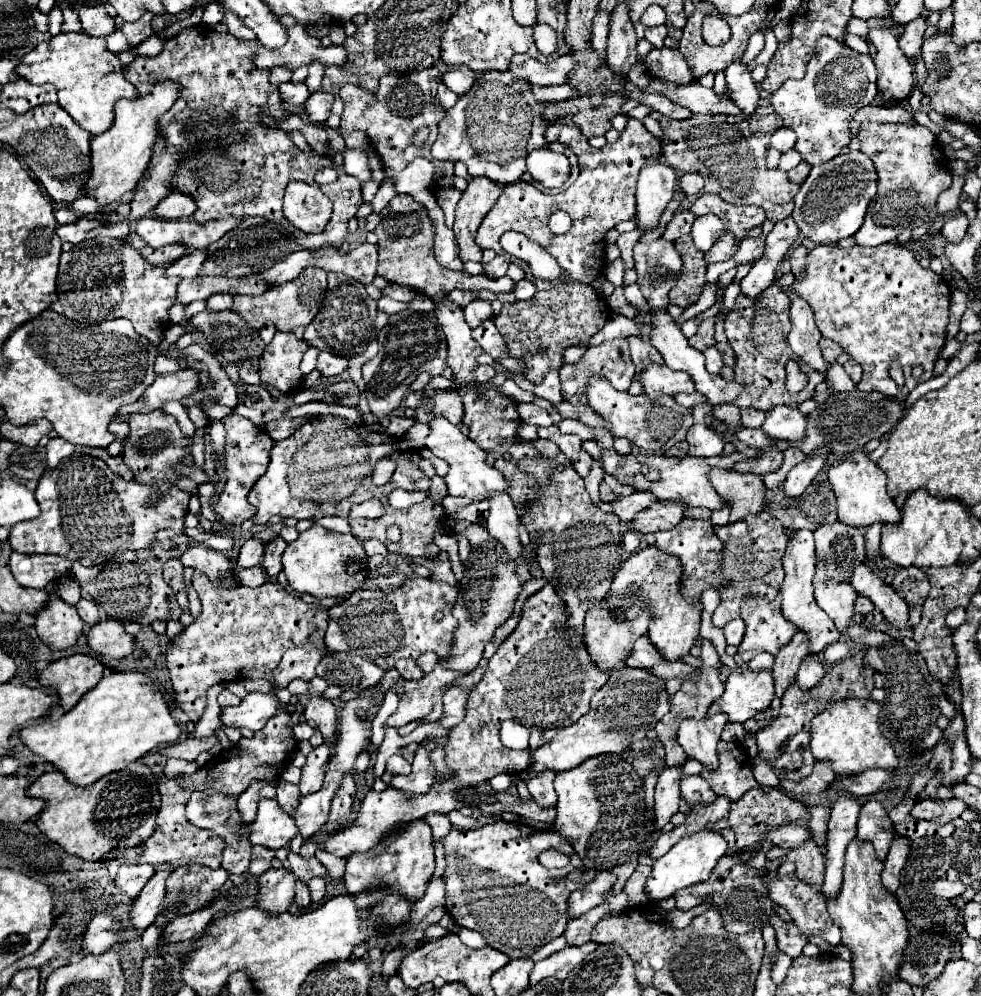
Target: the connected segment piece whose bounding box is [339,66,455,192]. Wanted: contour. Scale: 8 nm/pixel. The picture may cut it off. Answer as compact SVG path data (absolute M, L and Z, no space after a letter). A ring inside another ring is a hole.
M433 66L433 68L427 68L423 72L411 72L407 76L385 76L381 80L381 86L379 86L377 94L369 94L369 92L365 92L365 90L353 86L353 84L347 84L347 86L343 86L339 90L339 96L341 96L343 104L345 104L345 110L341 114L341 130L363 130L363 132L367 132L367 136L371 140L371 148L379 154L387 174L395 174L397 170L407 168L407 164L417 156L431 160L433 166L435 166L435 178L431 182L433 192L437 192L441 188L453 188L453 178L455 178L455 174L453 174L455 164L453 162L439 162L439 160L435 160L431 156L431 144L437 140L437 124L441 122L441 116L445 116L445 108L439 104L439 120L437 120L437 98L435 96L437 96L437 86L441 82L441 76L443 74ZM419 126L429 126L431 136L423 146L413 146L411 138L413 138L413 134L415 134L415 130Z

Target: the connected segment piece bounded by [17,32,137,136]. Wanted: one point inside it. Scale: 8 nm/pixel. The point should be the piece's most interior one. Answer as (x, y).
(89, 79)

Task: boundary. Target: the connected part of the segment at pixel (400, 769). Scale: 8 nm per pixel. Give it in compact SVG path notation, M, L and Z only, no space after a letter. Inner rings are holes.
M395 754L387 762L387 772L391 772L391 774L409 774L411 772L411 764L401 754Z

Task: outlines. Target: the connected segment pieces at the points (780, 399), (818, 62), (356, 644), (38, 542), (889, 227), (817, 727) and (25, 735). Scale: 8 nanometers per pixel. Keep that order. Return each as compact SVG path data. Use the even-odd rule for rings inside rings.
M769 286L761 296L757 298L745 298L743 294L739 294L735 310L727 314L725 318L725 334L729 338L729 344L735 352L735 382L741 384L741 396L737 400L733 400L735 406L739 408L757 408L763 412L769 412L769 408L777 406L777 404L787 404L797 408L803 400L813 398L815 394L815 386L819 382L823 382L823 376L813 368L805 366L803 372L809 374L809 386L805 386L805 390L801 390L799 394L789 394L785 388L785 364L789 358L797 360L795 352L791 350L791 346L787 344L787 334L791 330L791 322L789 322L789 298L787 294L777 288L777 286Z
M829 36L817 40L815 56L807 64L807 74L801 80L787 80L777 92L771 94L771 106L783 118L783 124L797 134L795 150L801 158L819 166L841 154L851 142L849 124L853 114L863 106L873 102L877 94L877 76L873 58L867 54L857 54L847 48L843 42L837 42Z
M417 574L409 576L403 586L393 592L381 592L375 586L357 590L329 608L329 626L325 634L327 652L359 654L383 670L391 670L399 658L417 658L429 650L443 658L451 650L453 630L457 626L457 620L451 614L457 594L459 584L437 582ZM437 612L443 612L441 620L435 618Z
M73 452L55 470L47 470L41 476L35 490L41 516L15 524L9 542L21 554L57 554L67 560L77 560L83 566L105 564L121 550L149 548L159 530L183 530L191 496L173 486L173 490L163 492L165 498L157 506L147 506L145 500L155 488L145 486L135 480L125 482L95 456Z
M865 122L865 124L861 124L859 140L861 140L861 152L865 152L877 168L877 196L871 200L867 214L865 214L865 222L855 234L857 244L881 246L887 242L895 242L901 232L905 232L907 228L913 230L919 222L935 222L939 218L935 204L937 204L939 194L951 186L951 174L949 174L949 168L945 162L945 154L939 152L941 146L935 144L933 132L921 124L909 126L909 124Z
M849 698L831 702L825 712L811 722L811 752L815 760L831 762L831 768L839 776L861 774L869 768L897 770L899 760L891 744L879 732L879 704L873 700Z
M107 670L99 684L89 690L79 704L63 714L59 720L43 720L19 730L23 744L37 756L45 758L53 764L71 784L75 786L89 786L99 778L123 770L127 764L135 762L149 750L161 744L173 744L179 740L181 728L175 724L169 704L163 700L163 694L151 688L151 678L141 672L111 672Z

